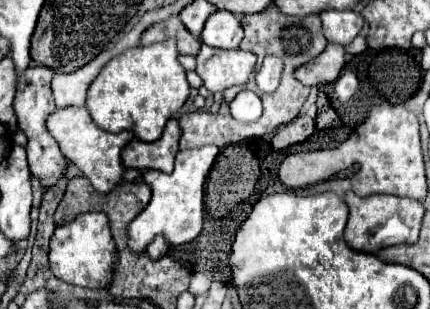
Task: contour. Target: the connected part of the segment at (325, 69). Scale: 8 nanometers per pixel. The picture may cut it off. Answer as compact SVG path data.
M328 44L320 56L296 70L296 78L306 86L334 82L340 76L340 70L344 68L344 56L344 46Z

